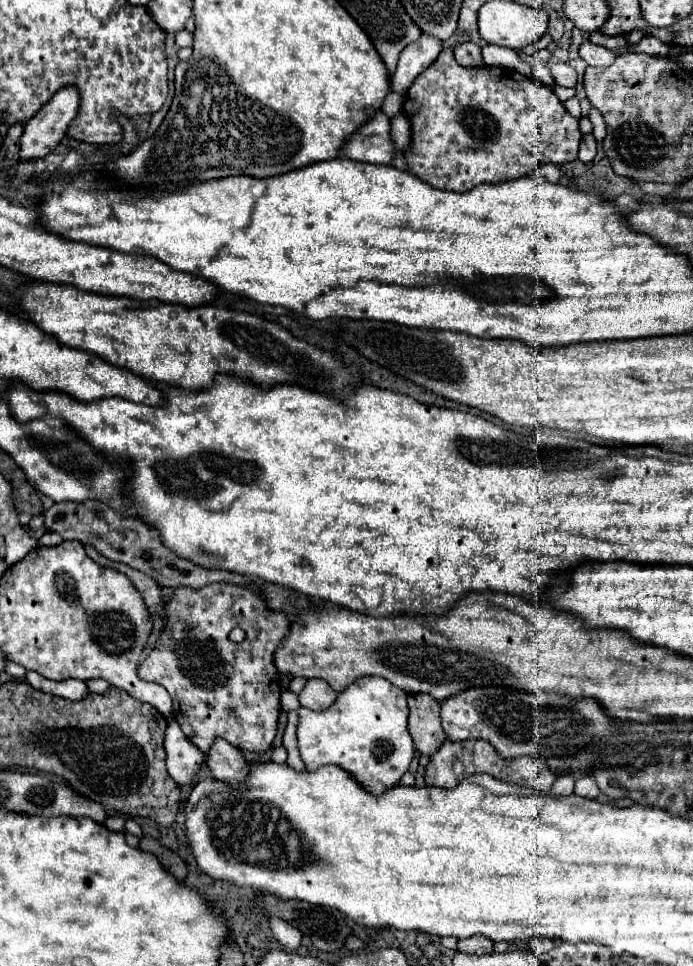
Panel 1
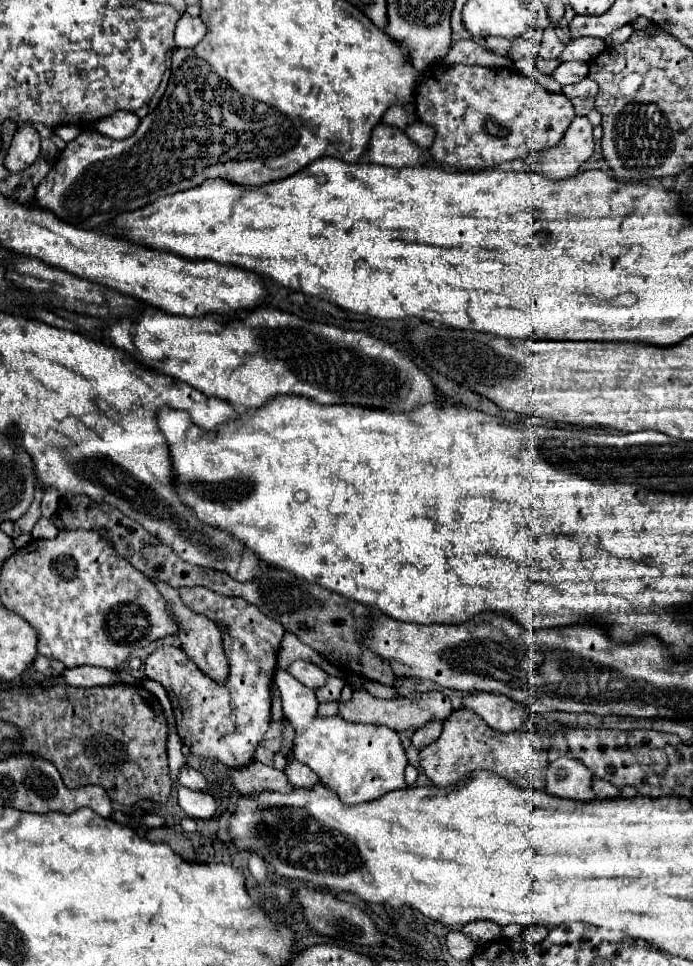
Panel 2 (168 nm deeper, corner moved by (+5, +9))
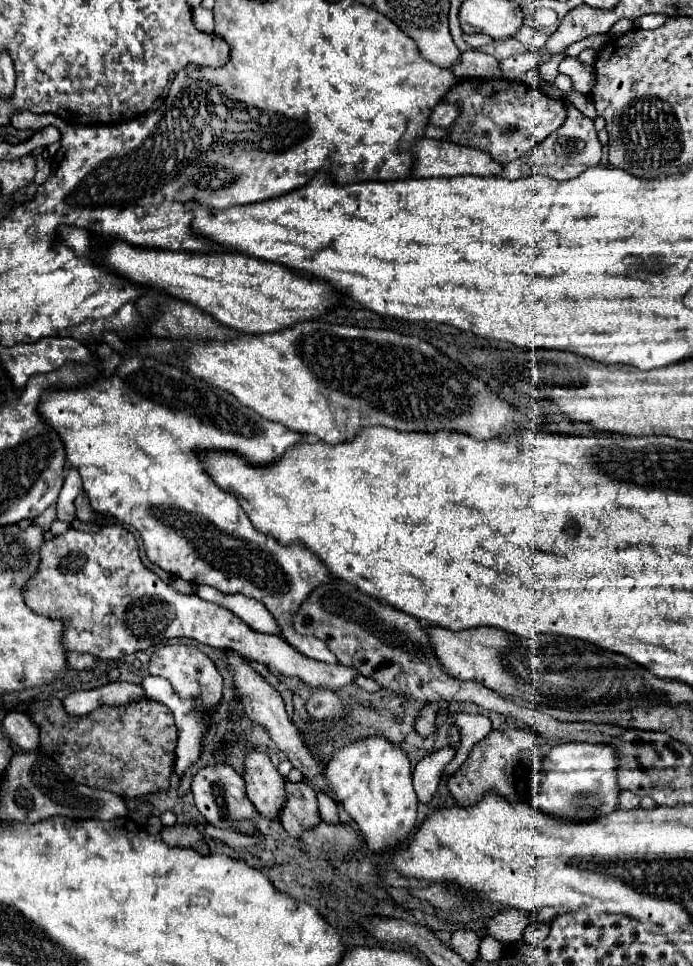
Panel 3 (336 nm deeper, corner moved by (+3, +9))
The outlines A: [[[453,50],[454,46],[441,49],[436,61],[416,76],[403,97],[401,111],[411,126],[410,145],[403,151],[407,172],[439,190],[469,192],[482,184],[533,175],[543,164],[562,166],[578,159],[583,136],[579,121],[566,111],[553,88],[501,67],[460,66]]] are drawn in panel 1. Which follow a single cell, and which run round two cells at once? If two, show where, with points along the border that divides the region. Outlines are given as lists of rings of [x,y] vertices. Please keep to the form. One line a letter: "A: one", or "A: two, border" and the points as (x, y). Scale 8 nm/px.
A: one

